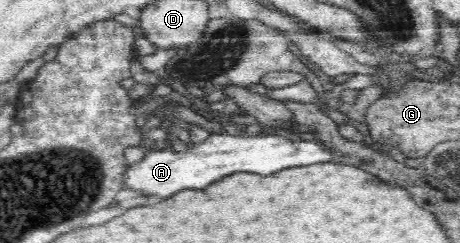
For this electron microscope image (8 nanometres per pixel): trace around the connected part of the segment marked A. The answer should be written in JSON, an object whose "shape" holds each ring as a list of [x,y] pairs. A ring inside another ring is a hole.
{"shape":[[[269,132],[257,136],[232,136],[227,133],[207,134],[206,139],[200,144],[190,144],[186,152],[176,152],[172,148],[164,148],[159,151],[146,151],[141,161],[127,166],[127,178],[123,182],[123,190],[135,190],[142,194],[155,194],[159,198],[169,198],[175,192],[183,188],[205,188],[207,184],[213,184],[221,180],[223,176],[229,176],[236,172],[257,172],[257,174],[274,174],[283,169],[305,166],[310,164],[332,162],[332,153],[324,149],[318,140],[295,141],[279,135],[270,135]]]}

